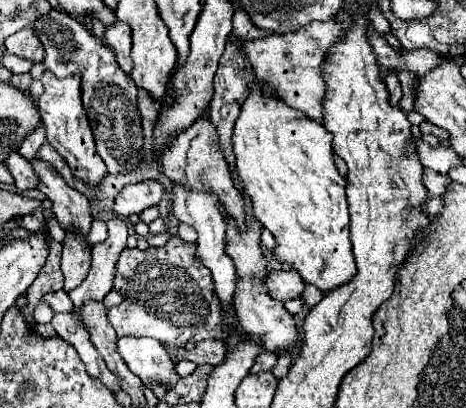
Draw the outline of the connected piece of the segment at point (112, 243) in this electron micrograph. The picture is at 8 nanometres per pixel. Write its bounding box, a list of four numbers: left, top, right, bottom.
[69,219,127,307]

